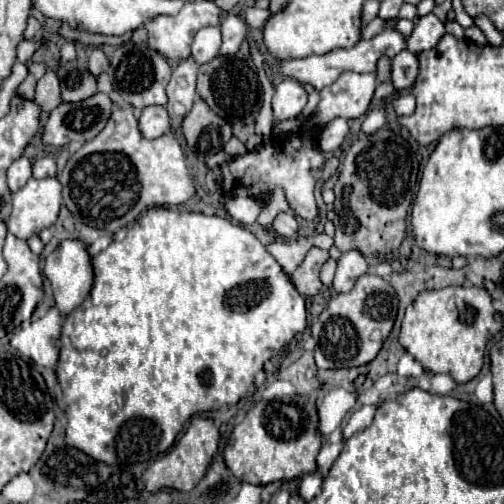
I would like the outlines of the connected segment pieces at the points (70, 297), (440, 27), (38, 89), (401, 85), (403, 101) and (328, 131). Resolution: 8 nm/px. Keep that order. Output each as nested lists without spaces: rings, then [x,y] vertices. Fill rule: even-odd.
[[[63,241],[47,257],[45,277],[51,283],[55,307],[61,315],[69,315],[91,291],[93,269],[87,247],[81,241]]]
[[[425,15],[419,19],[419,23],[415,25],[413,33],[411,33],[411,39],[409,39],[409,49],[419,55],[421,51],[427,51],[427,49],[433,49],[441,37],[445,35],[445,25],[433,15]]]
[[[47,71],[35,85],[35,99],[33,99],[45,113],[51,113],[61,103],[59,79],[55,71]]]
[[[403,49],[399,55],[395,55],[393,63],[391,63],[391,83],[393,83],[395,91],[411,89],[411,85],[415,83],[415,77],[417,77],[417,69],[419,69],[417,57],[411,51]]]
[[[403,95],[399,99],[393,101],[393,109],[401,115],[401,117],[407,117],[415,111],[415,97],[413,95]]]
[[[333,119],[319,135],[319,147],[329,153],[329,151],[335,151],[341,147],[341,143],[345,141],[349,133],[349,125],[345,119]]]

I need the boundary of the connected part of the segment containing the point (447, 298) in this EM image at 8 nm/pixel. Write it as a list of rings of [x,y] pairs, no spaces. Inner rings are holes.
[[[445,287],[437,291],[423,291],[417,301],[413,301],[411,311],[405,313],[399,343],[401,347],[413,355],[425,371],[429,373],[447,373],[457,383],[471,381],[483,367],[487,341],[495,337],[503,329],[501,315],[493,309],[493,301],[483,287]]]

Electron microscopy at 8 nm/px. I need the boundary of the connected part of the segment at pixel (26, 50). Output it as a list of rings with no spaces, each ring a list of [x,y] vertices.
[[[21,41],[19,47],[17,47],[17,61],[21,63],[27,63],[31,59],[31,55],[35,53],[35,49],[39,47],[37,41]]]

